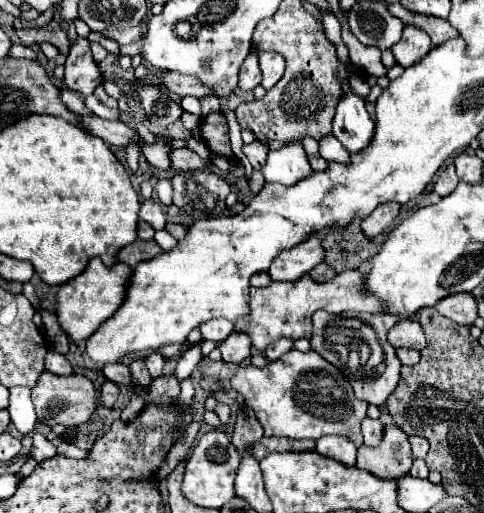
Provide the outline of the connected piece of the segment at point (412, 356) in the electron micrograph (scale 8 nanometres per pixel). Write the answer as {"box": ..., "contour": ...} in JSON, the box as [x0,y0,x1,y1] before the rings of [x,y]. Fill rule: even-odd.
{"box":[396,348,420,366],"contour":[[[402,348],[402,350],[396,350],[396,354],[398,354],[398,358],[400,358],[406,366],[414,366],[414,364],[420,362],[420,352],[416,352],[416,350],[406,350],[406,348]]]}

